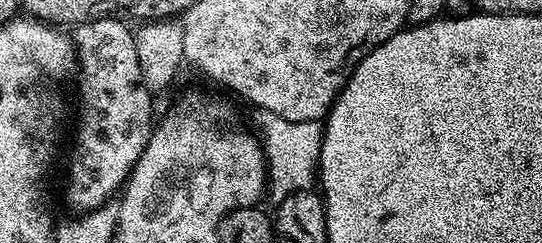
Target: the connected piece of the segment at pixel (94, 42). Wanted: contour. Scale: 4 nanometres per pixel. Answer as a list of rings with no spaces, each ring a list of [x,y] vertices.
[[[113,16],[94,20],[77,25],[74,30],[78,74],[81,74],[80,82],[84,85],[84,107],[80,110],[76,147],[72,150],[72,163],[68,166],[68,202],[76,212],[87,212],[96,210],[99,206],[109,205],[121,193],[154,129],[154,117],[152,118],[154,94],[144,83],[142,64],[138,64],[136,36],[133,27],[128,27],[118,19],[119,17]]]

